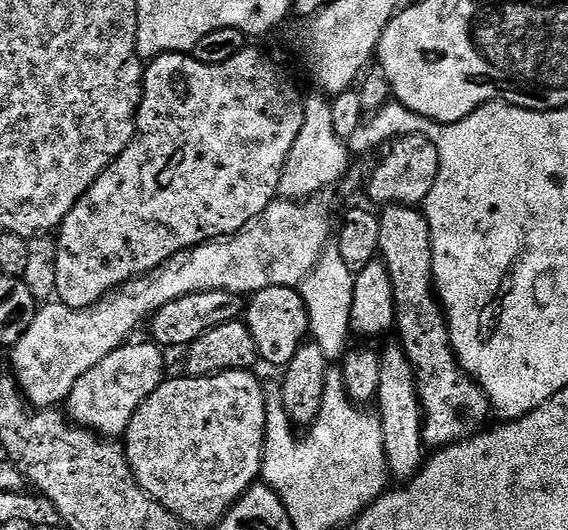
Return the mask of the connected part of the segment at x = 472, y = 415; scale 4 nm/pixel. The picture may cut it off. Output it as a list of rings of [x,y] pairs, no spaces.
[[[416,206],[385,207],[386,211],[378,214],[380,224],[380,261],[388,268],[388,276],[392,276],[392,292],[396,300],[396,335],[402,351],[414,369],[418,381],[418,398],[422,402],[422,440],[427,447],[441,448],[453,442],[461,442],[475,429],[477,422],[485,420],[492,414],[490,401],[478,383],[462,369],[454,349],[450,347],[450,329],[446,326],[446,315],[434,289],[434,269],[432,268],[432,236],[425,213]]]

